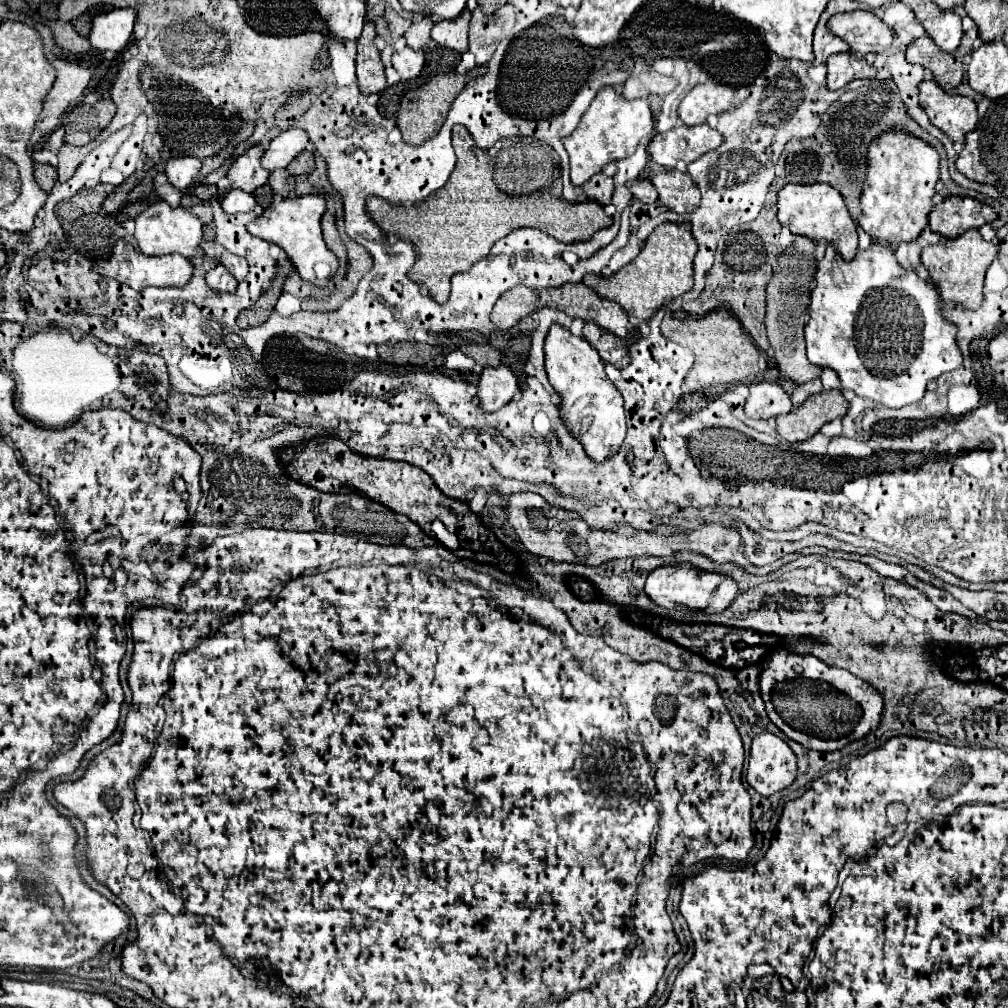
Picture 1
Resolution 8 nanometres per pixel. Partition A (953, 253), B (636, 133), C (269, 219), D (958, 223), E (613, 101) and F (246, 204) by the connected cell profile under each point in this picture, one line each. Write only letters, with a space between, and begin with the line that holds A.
A
B E
C
D
F

